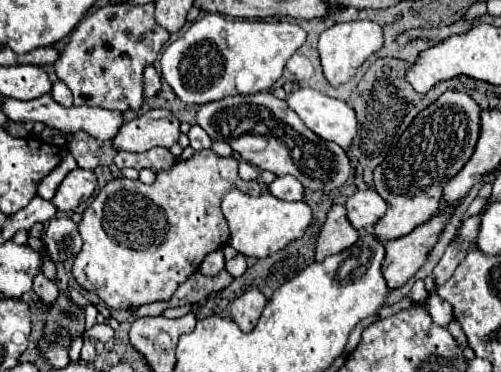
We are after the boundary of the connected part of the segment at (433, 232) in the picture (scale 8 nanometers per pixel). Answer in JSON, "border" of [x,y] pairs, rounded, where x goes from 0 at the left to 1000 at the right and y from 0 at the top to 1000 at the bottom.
{"border":[[[888,554],[856,597],[832,608],[812,634],[768,651],[768,694],[760,710],[760,731],[780,780],[800,774],[844,715],[848,688],[876,645],[884,602],[896,591],[900,570],[904,559]]]}

